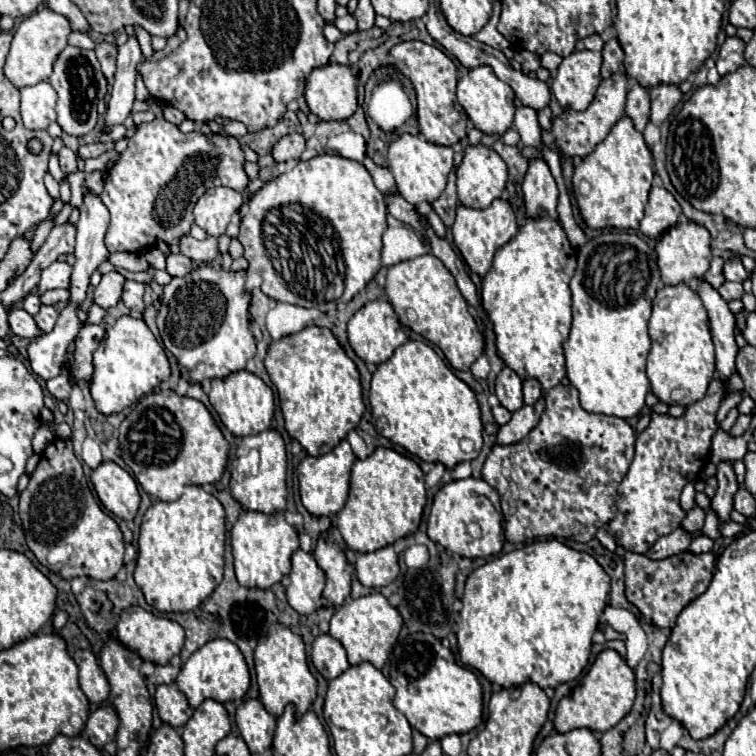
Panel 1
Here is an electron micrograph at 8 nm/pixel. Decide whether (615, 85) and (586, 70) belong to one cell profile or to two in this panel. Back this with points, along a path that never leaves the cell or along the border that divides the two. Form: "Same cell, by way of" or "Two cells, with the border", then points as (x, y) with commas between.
Two cells, with the border (565, 109), (586, 110), (592, 103), (596, 90), (603, 79)

